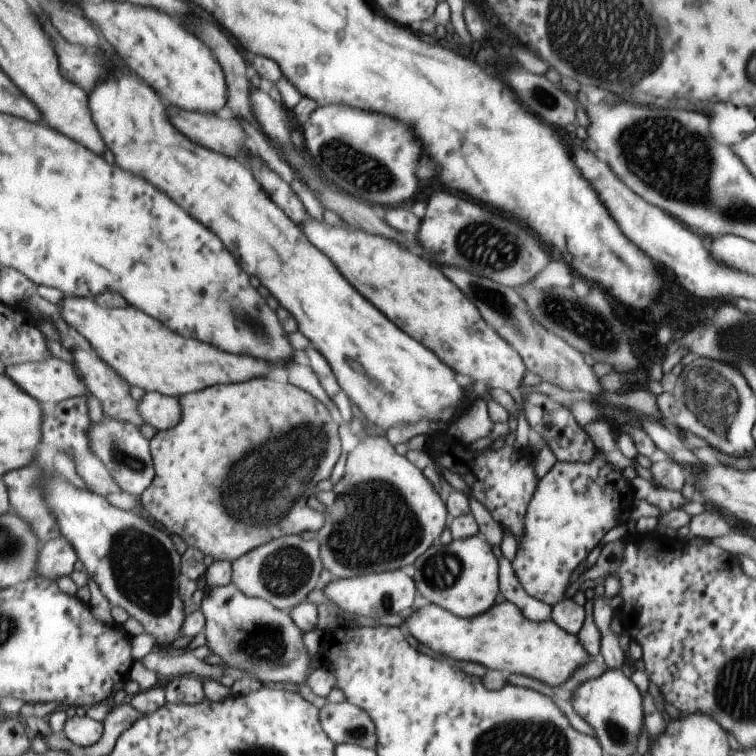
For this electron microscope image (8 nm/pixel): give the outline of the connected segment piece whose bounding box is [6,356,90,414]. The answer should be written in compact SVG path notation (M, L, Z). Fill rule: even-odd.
M54 356L42 362L9 366L6 368L6 371L10 377L16 380L16 384L20 384L28 394L40 400L46 414L52 414L56 407L65 400L80 398L80 396L90 392L87 382L80 379L80 376L76 373L76 366Z

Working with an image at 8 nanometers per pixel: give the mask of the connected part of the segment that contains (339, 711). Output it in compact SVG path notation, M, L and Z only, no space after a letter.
M328 703L319 710L324 732L335 744L357 744L377 750L379 743L375 722L364 709L349 703Z

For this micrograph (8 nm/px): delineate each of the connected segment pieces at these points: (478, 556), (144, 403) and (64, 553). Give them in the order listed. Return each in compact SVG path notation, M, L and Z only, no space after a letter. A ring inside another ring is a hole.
M480 534L444 544L432 544L420 560L416 560L416 588L430 604L440 604L456 616L474 618L492 608L498 594L498 560L494 550Z
M147 392L140 401L140 412L146 423L159 431L176 428L182 410L179 398L159 392Z
M65 536L50 540L44 545L42 554L40 554L40 576L38 578L44 577L44 580L59 582L64 576L73 576L78 560L80 556L76 548Z

